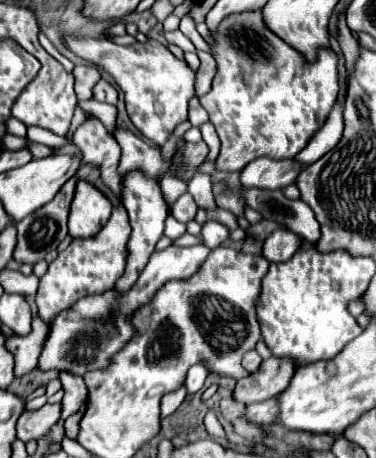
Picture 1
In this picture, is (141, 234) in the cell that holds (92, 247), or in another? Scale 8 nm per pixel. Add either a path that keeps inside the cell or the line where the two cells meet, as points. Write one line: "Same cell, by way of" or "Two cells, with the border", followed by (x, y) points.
Two cells, with the border (115, 287), (117, 280), (124, 274), (127, 246), (132, 230), (127, 211), (122, 205)

